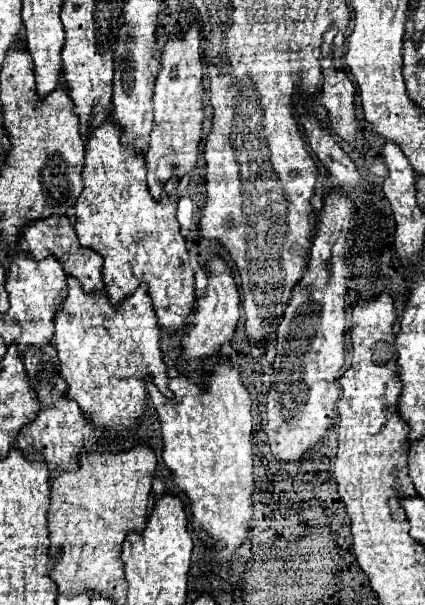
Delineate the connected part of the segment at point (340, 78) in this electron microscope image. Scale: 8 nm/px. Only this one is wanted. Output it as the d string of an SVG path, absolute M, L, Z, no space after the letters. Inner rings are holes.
M329 69L325 71L323 77L325 81L321 91L321 103L329 113L329 127L343 141L353 143L359 129L359 123L355 119L355 107L353 107L355 87L343 71Z

